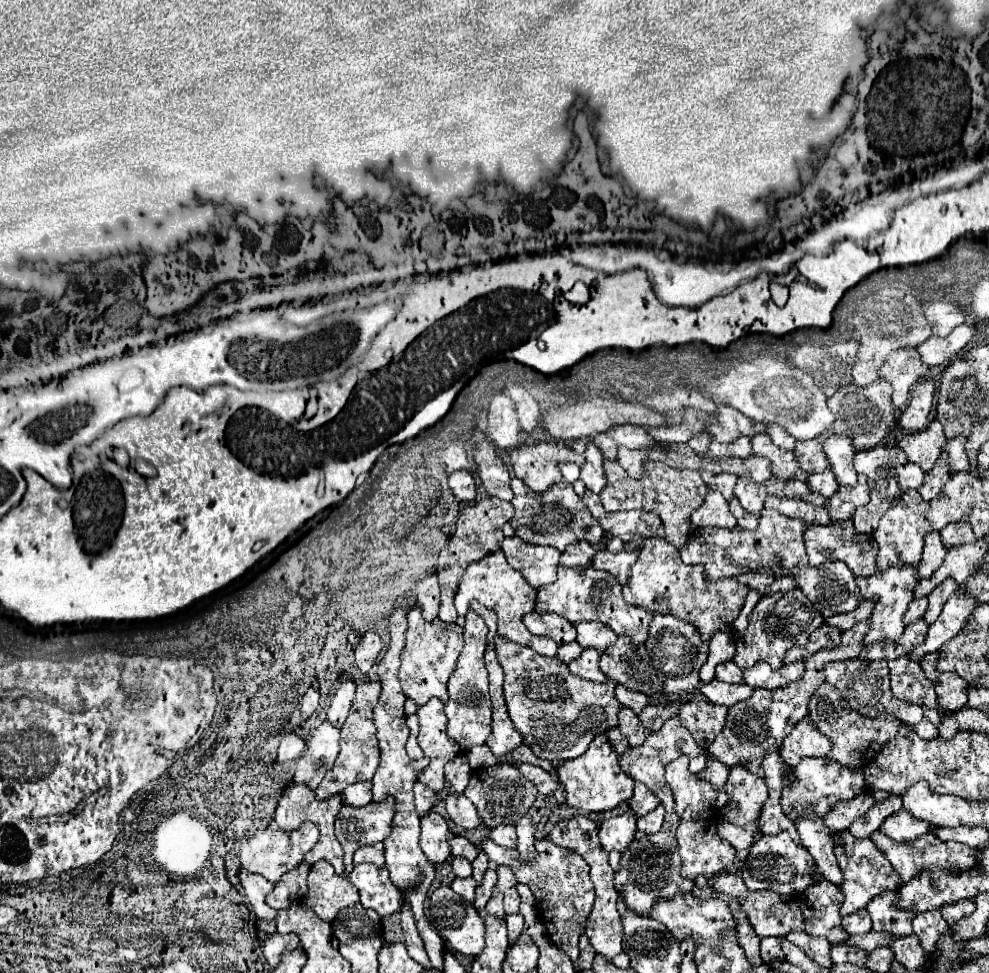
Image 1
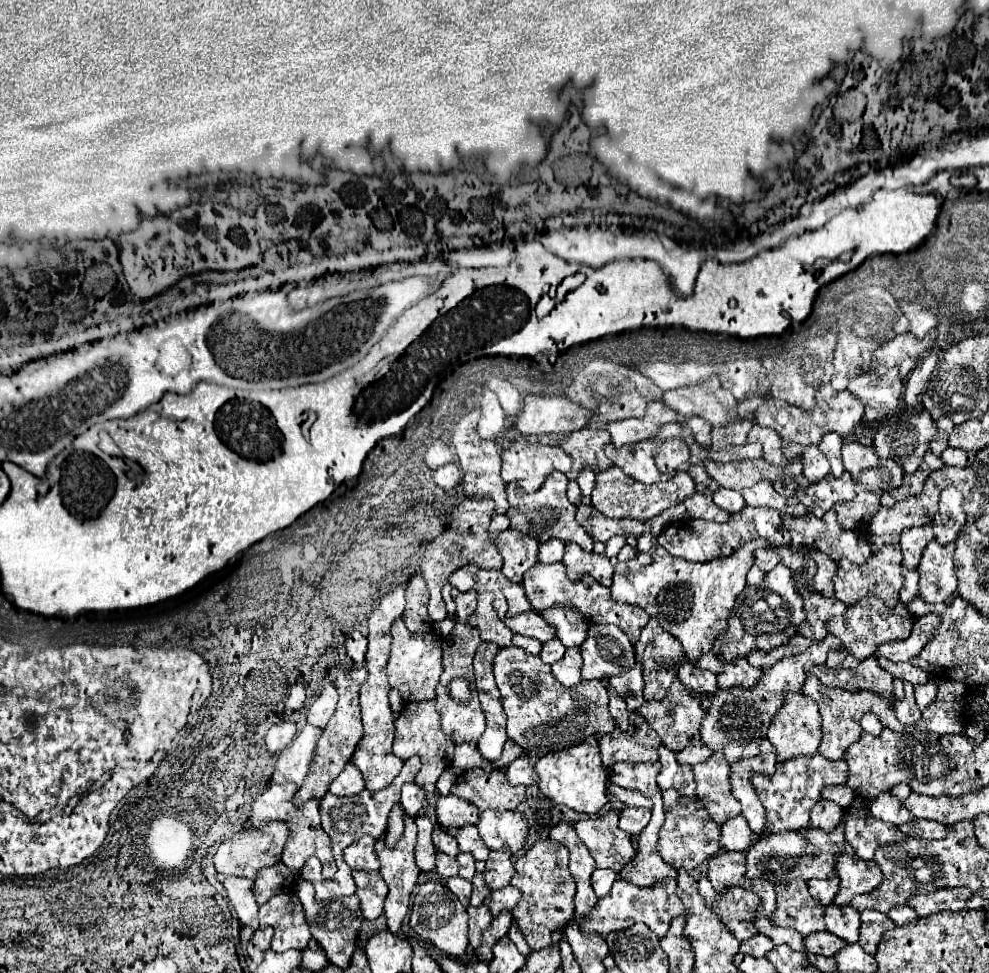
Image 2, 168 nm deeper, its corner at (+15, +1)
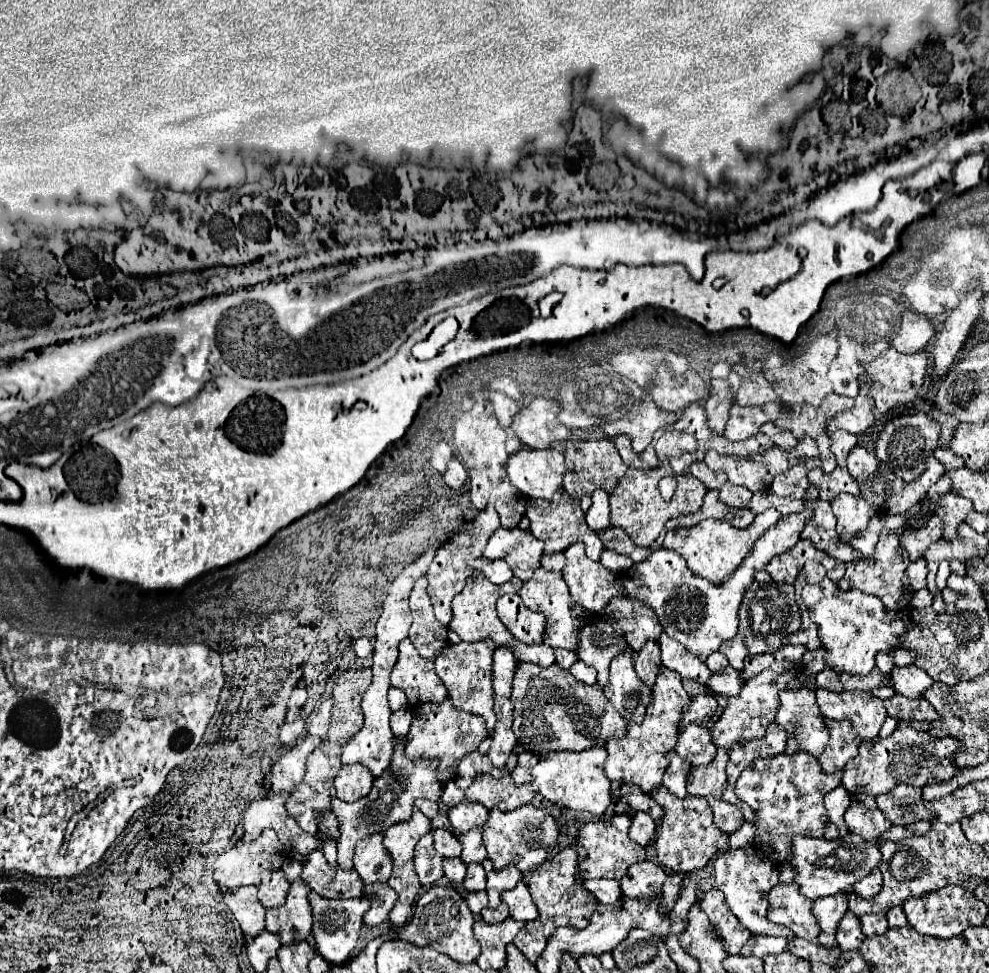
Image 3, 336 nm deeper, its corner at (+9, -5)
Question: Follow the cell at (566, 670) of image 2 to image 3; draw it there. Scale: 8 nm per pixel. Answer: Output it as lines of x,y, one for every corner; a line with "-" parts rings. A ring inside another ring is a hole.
575,661
575,665
571,665
571,675
577,679
577,681
581,681
581,683
585,683
585,685
595,685
597,683
597,673
595,673
595,669
593,667
589,667
589,665
585,665
583,661

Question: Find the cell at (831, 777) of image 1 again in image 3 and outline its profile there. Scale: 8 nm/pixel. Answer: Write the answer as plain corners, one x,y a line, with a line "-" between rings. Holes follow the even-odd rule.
795,753
795,755
775,755
775,757
765,757
765,759
755,759
737,779
735,783
735,795
739,799
743,799
753,811
755,811
755,845
759,849
763,849
763,853
767,853
767,857
773,861
773,865
783,865
791,859
791,841
795,835
817,835
823,837
825,827
829,823
829,815
823,807
823,797
835,789
837,785
841,785
841,775
843,771
837,773
823,773
817,757
811,757
809,753

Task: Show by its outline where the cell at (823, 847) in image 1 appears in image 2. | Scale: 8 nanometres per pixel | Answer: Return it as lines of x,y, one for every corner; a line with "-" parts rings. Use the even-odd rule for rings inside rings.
833,875
829,879
811,879
807,881
809,885
809,893
821,903
821,905
829,905
839,889
839,879

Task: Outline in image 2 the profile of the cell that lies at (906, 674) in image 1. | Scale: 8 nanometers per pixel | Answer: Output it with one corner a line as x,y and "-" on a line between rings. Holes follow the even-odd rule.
879,657
877,663
882,669
889,671
893,677
909,681
913,685
925,685
929,681
929,675
911,663
894,663
885,657

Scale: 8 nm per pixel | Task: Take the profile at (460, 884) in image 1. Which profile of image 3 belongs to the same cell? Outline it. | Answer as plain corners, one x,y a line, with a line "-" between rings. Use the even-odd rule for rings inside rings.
479,891
479,893
467,893
465,901
467,901
471,913
473,913
475,917
479,917
481,909
487,907
487,893
485,893
485,891

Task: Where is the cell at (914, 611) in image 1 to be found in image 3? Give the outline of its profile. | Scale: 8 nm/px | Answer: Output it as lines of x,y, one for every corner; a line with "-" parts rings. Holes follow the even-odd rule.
919,557
915,563
911,563
907,567
907,577
909,577
913,591
919,591
927,585
927,561
925,561
925,557

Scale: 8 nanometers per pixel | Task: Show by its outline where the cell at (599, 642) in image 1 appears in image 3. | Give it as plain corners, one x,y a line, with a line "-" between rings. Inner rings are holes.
537,569
533,573
533,577
523,583
523,589
519,591
523,603
527,609
531,611
539,611
545,615
547,619
547,629
543,633
543,643
549,645
549,647
561,647
561,649
569,649
569,651
575,651
577,649
577,633
579,629
589,621
591,613
587,613
581,605
577,605
571,595
569,595
569,589
567,589
567,583
563,581
563,575
561,573
553,573
553,571
547,571
547,569

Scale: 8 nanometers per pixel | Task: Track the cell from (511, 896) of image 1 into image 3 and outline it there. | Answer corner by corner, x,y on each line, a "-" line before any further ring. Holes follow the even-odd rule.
519,881
519,885
515,889
503,893
501,899
509,905
509,915
515,921
533,921
539,915
537,905
533,903
531,893
523,881

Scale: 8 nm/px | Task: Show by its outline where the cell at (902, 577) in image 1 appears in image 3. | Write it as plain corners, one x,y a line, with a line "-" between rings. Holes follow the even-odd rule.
883,533
883,541
879,539
879,545
871,557
863,557
863,559
855,559
855,561
847,563
847,571
845,571
843,579
837,583
837,587
843,591
859,589
863,593
877,595
891,611
899,611
899,609
907,607
913,597
913,589
907,585
907,575
905,575
905,569
909,563
911,563
909,555
901,547
897,535

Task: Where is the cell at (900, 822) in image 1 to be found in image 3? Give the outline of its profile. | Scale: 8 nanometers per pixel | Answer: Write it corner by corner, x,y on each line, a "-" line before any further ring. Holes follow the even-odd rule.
897,785
891,793
885,793
877,799
877,807
897,825
907,825
919,819
931,821
931,813
927,813
927,805
923,799
923,789
915,789
913,785

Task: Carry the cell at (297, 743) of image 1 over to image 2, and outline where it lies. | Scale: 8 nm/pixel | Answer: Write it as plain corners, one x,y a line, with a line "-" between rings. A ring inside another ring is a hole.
281,721
281,723
273,725
269,729
269,733
265,735
265,747
271,753
279,753
293,741
293,735
295,735
295,725
287,723
287,721

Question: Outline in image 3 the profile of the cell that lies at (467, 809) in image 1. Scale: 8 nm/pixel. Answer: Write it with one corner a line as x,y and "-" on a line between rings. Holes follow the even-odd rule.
463,799
459,805
449,809
449,821
457,833
467,833
473,827
479,827
487,821
489,809
485,805

